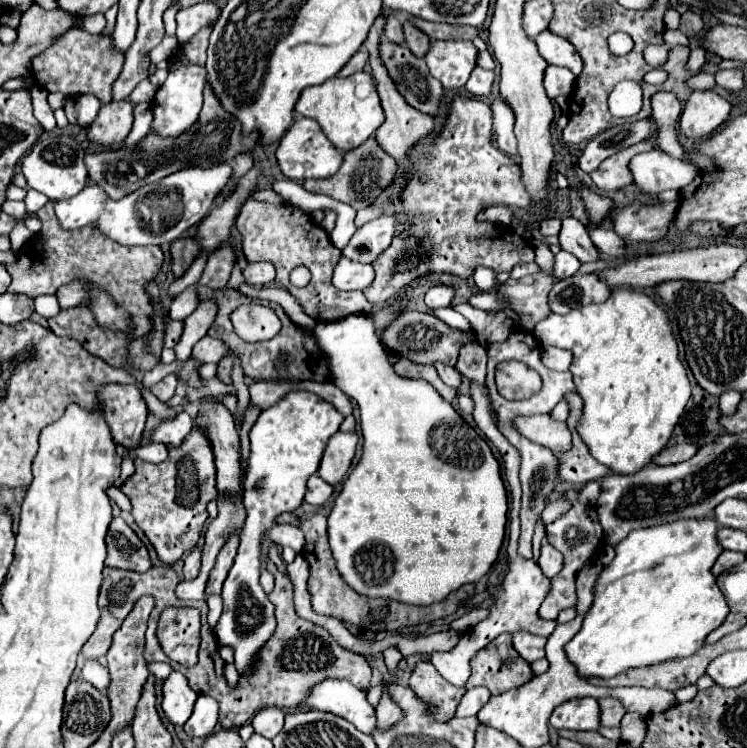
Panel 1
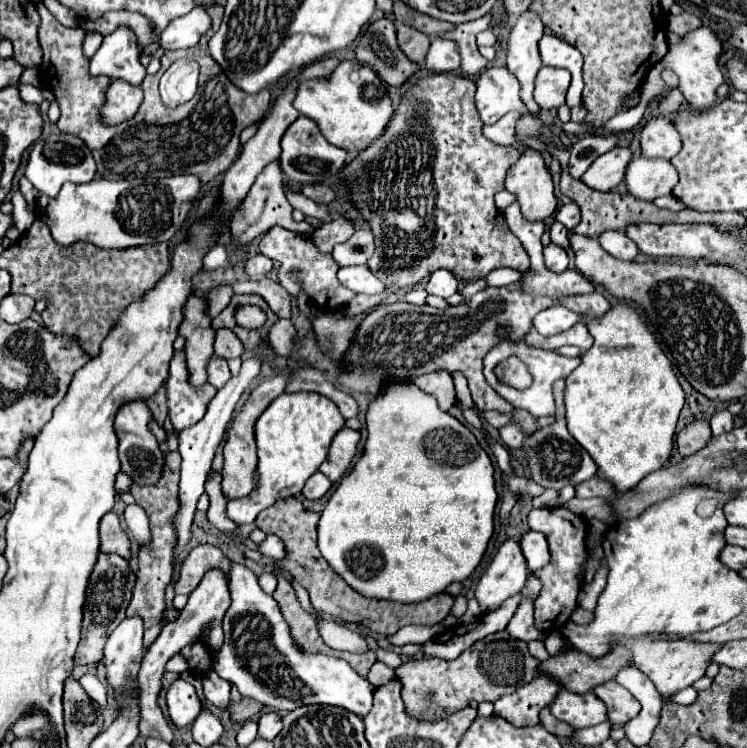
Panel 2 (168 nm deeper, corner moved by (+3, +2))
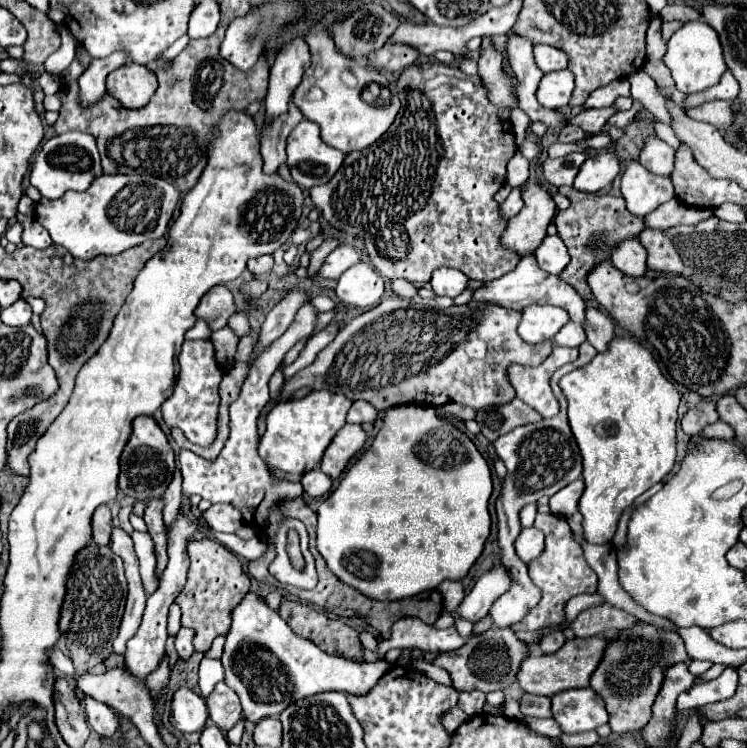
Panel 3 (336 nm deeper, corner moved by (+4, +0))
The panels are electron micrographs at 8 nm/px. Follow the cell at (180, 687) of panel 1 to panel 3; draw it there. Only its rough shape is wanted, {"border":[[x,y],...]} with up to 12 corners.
{"border":[[179,688],[171,724],[179,732],[201,732],[207,704],[197,692]]}

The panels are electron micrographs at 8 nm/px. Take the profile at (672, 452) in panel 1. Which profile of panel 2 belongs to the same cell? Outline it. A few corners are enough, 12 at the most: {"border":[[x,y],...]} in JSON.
{"border":[[694,422],[676,436],[680,456],[704,448],[710,434],[708,422]]}

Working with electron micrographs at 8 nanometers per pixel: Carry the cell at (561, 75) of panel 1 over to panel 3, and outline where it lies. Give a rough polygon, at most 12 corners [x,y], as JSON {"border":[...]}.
{"border":[[571,70],[549,72],[541,80],[537,100],[545,108],[569,104]]}

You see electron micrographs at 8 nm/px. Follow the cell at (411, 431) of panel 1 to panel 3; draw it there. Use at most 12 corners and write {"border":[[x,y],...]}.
{"border":[[435,408],[385,412],[319,506],[317,550],[373,600],[461,580],[489,466]]}

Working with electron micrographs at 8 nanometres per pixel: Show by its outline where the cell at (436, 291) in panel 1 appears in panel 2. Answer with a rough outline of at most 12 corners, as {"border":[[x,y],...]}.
{"border":[[436,270],[426,282],[432,296],[450,298],[458,290],[452,272]]}

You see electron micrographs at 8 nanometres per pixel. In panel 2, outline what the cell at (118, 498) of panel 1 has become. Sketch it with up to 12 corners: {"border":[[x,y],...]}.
{"border":[[142,506],[124,508],[124,520],[136,540],[150,540],[148,518]]}

